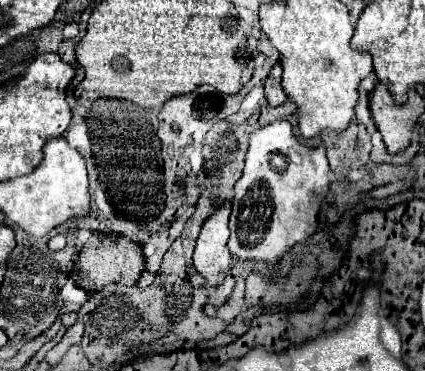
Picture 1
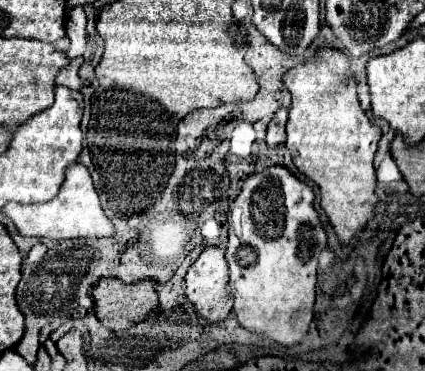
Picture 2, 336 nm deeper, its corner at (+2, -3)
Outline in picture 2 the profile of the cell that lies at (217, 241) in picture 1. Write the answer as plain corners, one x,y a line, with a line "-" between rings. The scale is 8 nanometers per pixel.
220,245
206,247
186,273
186,297
196,307
198,315
212,323
212,321
226,319
232,311
234,297
226,289
228,289
228,263
224,259
224,247

